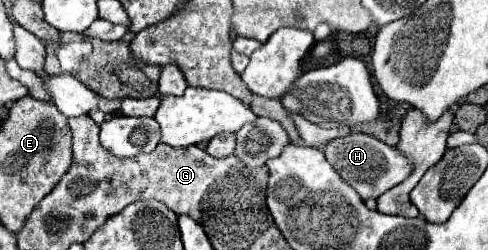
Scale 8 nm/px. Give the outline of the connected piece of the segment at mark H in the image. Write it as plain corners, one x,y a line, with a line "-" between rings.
349,133
345,137
333,139
325,147
325,157
341,175
341,179
359,193
361,199
369,199
369,197
377,199
391,187
399,185
405,177
409,177
409,171
413,171
413,163
409,163
409,159
401,155
401,151
363,133

